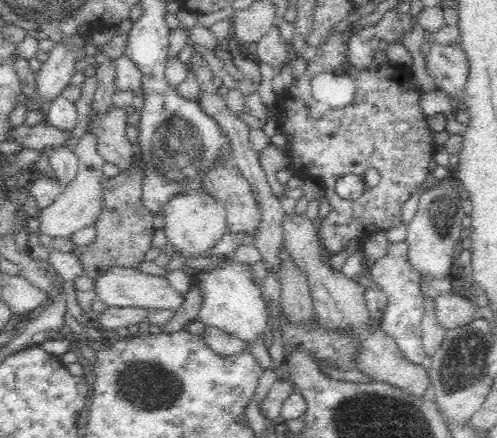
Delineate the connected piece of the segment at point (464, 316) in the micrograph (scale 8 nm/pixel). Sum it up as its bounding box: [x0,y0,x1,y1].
[436,294,480,332]

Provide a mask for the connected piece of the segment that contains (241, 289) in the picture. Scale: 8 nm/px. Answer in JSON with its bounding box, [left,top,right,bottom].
[196,262,270,352]

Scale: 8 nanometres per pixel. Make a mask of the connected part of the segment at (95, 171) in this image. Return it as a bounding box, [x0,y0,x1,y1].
[38,134,104,238]

